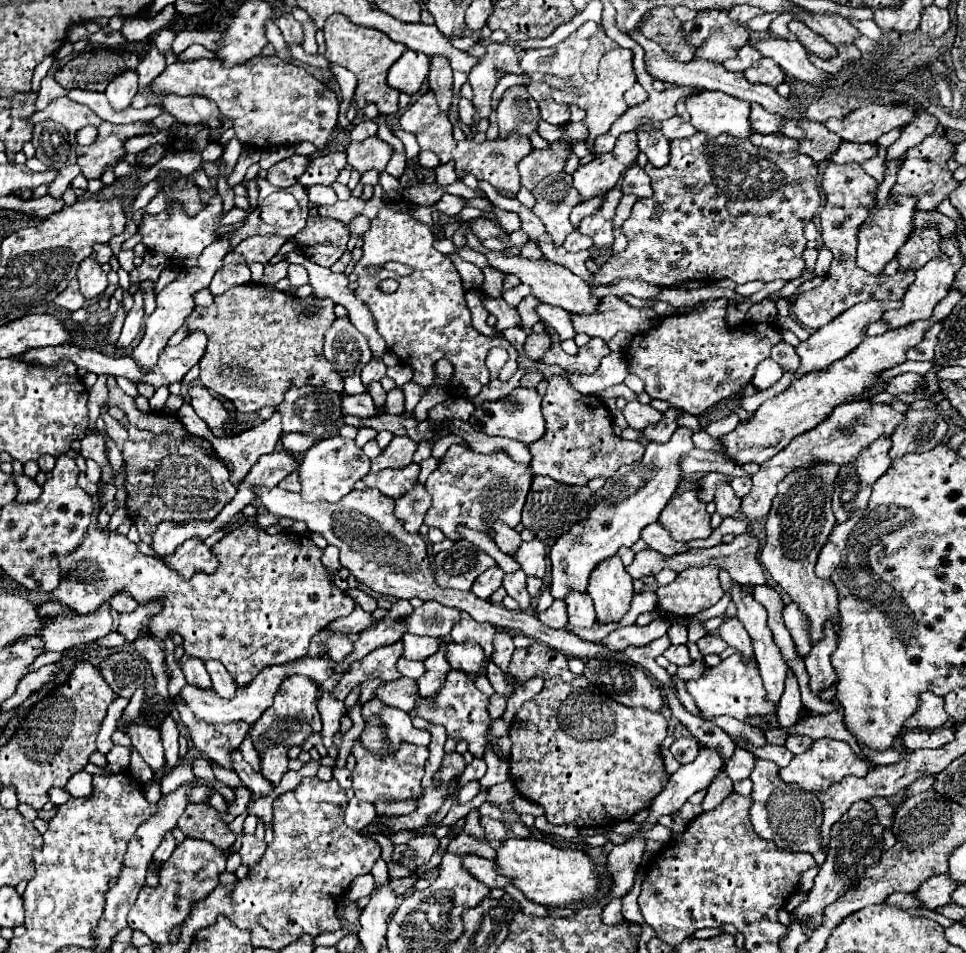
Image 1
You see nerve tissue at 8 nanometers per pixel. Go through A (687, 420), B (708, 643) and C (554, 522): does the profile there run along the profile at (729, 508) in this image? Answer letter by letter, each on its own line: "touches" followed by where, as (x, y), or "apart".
A: apart
B: apart
C: apart

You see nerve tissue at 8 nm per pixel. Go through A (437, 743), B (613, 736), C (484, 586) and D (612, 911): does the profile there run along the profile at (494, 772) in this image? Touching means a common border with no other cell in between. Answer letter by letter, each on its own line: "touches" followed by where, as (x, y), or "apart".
A: apart
B: touches (508, 769)
C: apart
D: apart

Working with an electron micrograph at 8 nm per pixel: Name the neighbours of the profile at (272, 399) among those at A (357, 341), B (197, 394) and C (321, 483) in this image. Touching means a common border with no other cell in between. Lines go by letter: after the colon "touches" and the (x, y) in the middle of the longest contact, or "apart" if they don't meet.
A: touches (323, 351)
B: touches (207, 389)
C: apart

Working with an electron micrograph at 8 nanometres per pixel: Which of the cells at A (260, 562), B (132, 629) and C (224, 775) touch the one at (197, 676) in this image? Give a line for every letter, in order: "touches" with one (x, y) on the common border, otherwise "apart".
A: touches (194, 656)
B: apart
C: apart

